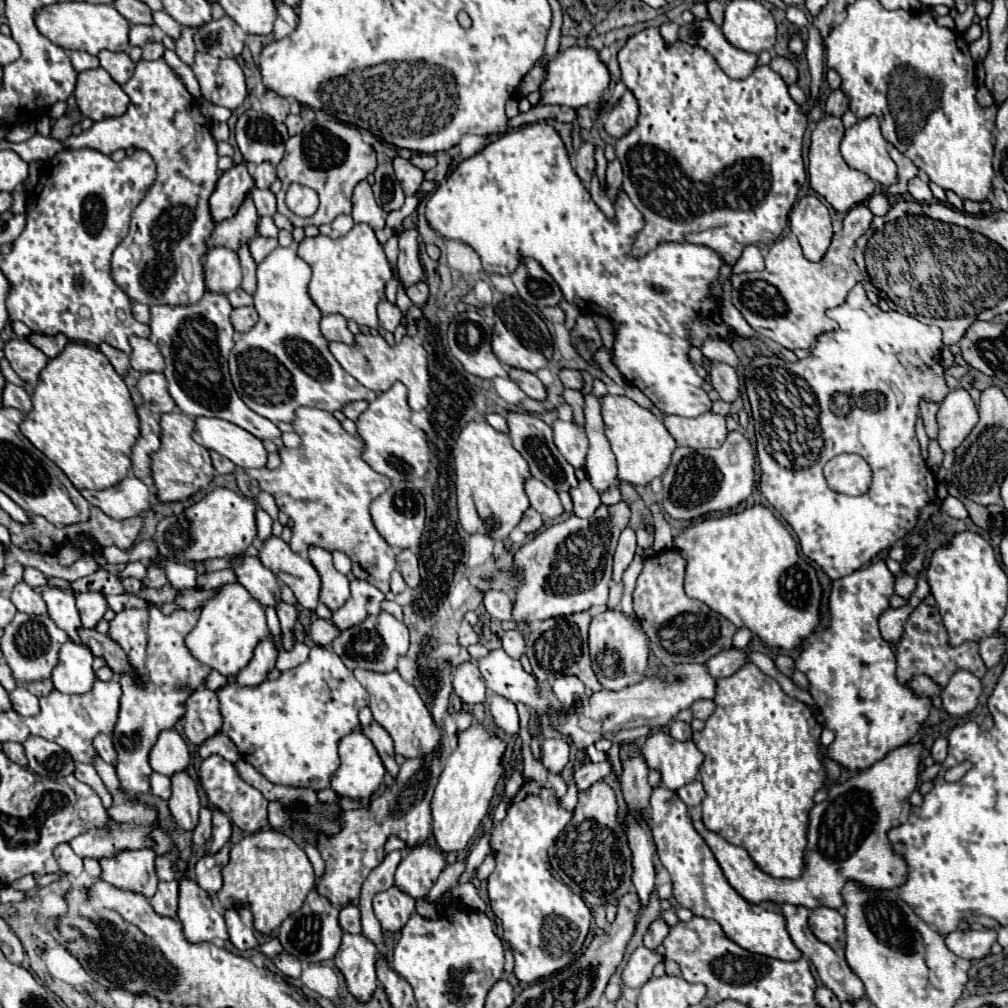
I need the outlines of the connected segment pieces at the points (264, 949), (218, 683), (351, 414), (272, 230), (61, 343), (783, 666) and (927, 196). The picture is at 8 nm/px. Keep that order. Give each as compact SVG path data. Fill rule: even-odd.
M273 937L271 941L267 941L267 943L263 943L263 945L259 947L259 951L261 951L261 953L265 953L267 957L275 957L277 953L281 953L281 951L283 951L283 947L281 947L281 943L279 943L279 939L277 939L277 937Z
M211 671L209 677L205 679L205 687L207 689L213 689L213 691L219 691L225 683L227 683L227 679L221 673L217 673L217 671Z
M353 401L353 403L349 403L349 405L343 405L343 415L347 417L347 419L351 419L351 421L357 421L357 417L367 409L367 401Z
M261 217L259 219L259 225L257 225L257 233L263 235L263 237L277 237L279 229L273 223L273 217Z
M31 333L29 337L27 337L27 341L31 343L31 345L35 345L37 349L41 349L49 359L53 359L53 357L57 357L61 351L63 351L63 347L67 345L67 337L65 335L43 335L43 333Z
M777 655L775 665L777 665L779 671L781 671L783 675L787 675L787 677L791 677L793 671L795 671L795 661L793 661L789 655Z
M915 177L915 179L911 179L909 181L909 193L913 195L913 199L915 201L919 201L919 203L929 203L931 199L933 199L933 195L931 195L931 189L927 187L927 183L925 181L921 181L919 177Z

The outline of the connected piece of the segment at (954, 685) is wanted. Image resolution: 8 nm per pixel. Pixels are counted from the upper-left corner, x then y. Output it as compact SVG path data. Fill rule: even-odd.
M957 669L957 673L953 673L949 685L945 687L945 691L941 695L943 707L949 715L961 717L977 707L977 699L981 695L981 691L983 691L983 687L981 687L979 677L975 677L967 669Z

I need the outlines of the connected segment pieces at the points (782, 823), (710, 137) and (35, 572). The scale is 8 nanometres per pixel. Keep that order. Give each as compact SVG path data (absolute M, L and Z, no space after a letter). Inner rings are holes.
M747 663L743 665L735 675L731 677L725 677L725 679L717 679L717 695L715 695L715 713L705 721L705 729L703 731L695 731L693 733L693 743L697 745L697 749L705 755L703 759L703 765L699 769L699 775L701 775L701 781L703 781L703 787L707 791L707 797L703 799L701 803L701 811L703 811L703 823L709 831L715 831L717 835L721 835L725 841L733 843L733 845L739 845L743 847L749 857L755 861L755 865L765 871L767 875L771 877L789 877L789 879L797 879L801 875L801 867L803 867L803 851L805 851L805 845L807 845L807 815L809 815L809 809L815 805L813 803L813 795L821 789L821 785L825 783L825 767L821 765L819 761L819 749L817 749L817 743L819 743L819 737L821 737L821 731L823 727L815 721L811 709L785 695L783 689L779 687L779 683L775 679L771 679L769 675L765 675L757 665L753 663Z
M659 27L629 37L619 51L619 67L623 83L639 103L637 125L615 141L617 159L625 173L623 191L645 217L645 227L631 253L641 257L663 241L695 243L711 247L727 265L735 265L747 245L775 241L787 225L797 187L805 181L801 141L807 117L791 99L785 81L769 65L757 67L745 79L731 79L705 49L685 45L685 41L665 47Z
M25 567L23 581L25 581L29 587L39 587L39 585L45 585L45 583L47 583L47 577L45 577L39 569L35 569L35 567Z

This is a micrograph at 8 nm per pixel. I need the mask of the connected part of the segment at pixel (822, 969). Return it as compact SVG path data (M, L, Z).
M785 903L785 905L781 907L781 911L783 911L783 915L785 915L787 931L789 931L791 939L793 939L793 943L795 943L797 949L815 965L815 969L817 969L819 979L823 981L823 985L829 987L829 989L839 997L839 1001L845 1001L845 999L855 1001L855 999L859 999L859 997L865 993L865 989L863 989L863 985L861 985L861 979L853 973L853 969L849 969L849 963L847 963L843 957L839 957L827 943L819 941L819 939L811 933L811 929L807 927L809 909L803 907L803 905L789 905L789 903Z

